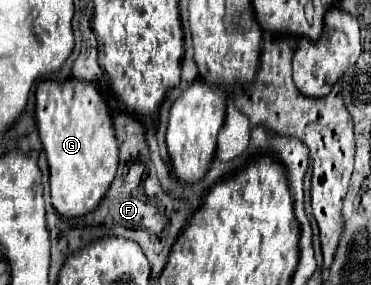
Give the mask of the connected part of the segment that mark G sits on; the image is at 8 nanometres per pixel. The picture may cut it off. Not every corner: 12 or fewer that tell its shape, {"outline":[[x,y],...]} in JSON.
{"outline":[[87,80],[39,84],[53,208],[89,214],[119,144]]}

